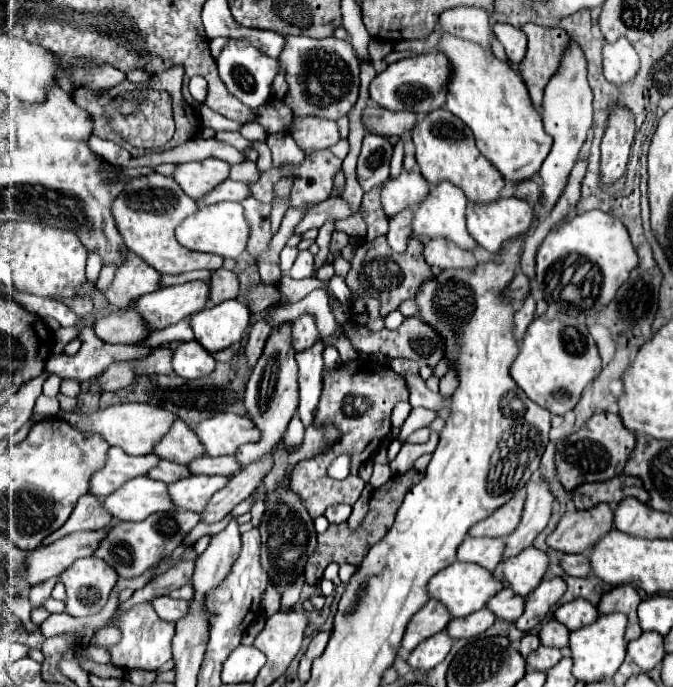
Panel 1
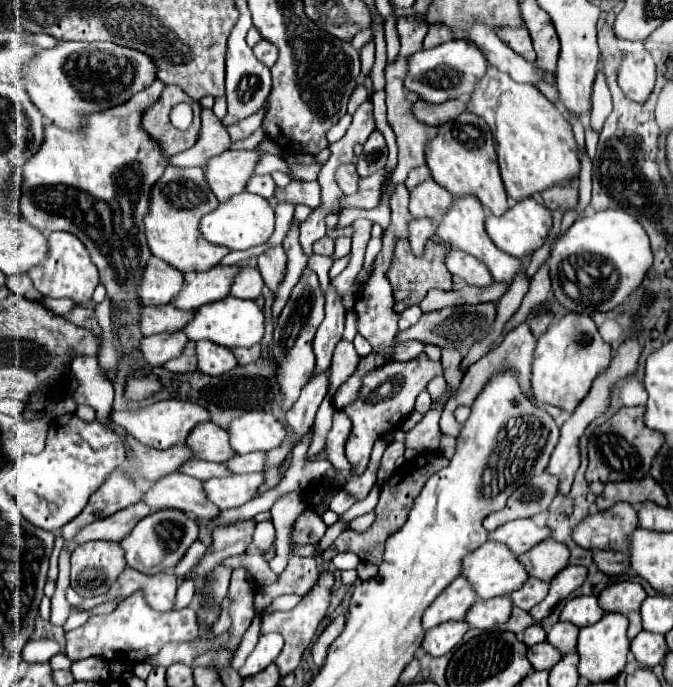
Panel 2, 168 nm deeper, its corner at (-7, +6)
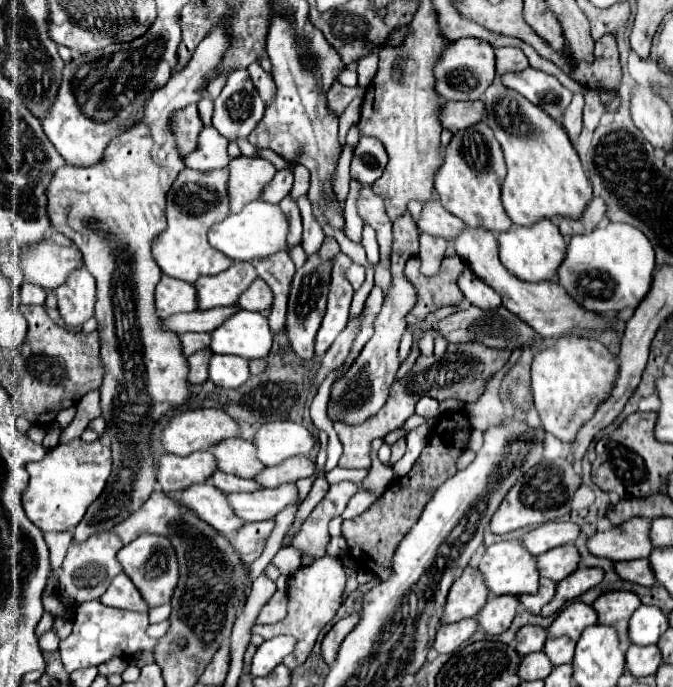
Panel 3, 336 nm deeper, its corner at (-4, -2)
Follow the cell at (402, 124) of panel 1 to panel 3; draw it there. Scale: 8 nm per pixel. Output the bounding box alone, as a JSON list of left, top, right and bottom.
[441,101,485,131]

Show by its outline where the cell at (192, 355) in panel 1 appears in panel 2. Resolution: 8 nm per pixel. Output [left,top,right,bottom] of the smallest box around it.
[196,341,238,375]

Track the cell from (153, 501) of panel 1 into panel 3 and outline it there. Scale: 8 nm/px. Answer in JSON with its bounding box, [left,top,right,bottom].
[179,483,245,537]

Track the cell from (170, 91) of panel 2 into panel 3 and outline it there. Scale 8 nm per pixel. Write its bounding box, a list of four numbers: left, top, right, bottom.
[175,105,203,155]

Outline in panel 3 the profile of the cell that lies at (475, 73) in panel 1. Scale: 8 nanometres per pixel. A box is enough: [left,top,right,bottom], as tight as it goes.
[485,79,593,227]

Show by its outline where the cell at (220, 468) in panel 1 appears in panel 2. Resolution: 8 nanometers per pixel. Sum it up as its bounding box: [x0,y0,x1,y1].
[226,453,264,473]

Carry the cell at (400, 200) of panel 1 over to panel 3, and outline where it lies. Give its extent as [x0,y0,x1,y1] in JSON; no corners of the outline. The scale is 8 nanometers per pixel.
[419,201,467,241]

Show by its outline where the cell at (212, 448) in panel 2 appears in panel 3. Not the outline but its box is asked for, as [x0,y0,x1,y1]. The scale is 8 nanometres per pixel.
[211,439,265,479]

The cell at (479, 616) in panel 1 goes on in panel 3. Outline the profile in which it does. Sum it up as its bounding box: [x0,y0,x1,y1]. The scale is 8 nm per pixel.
[477,595,519,635]

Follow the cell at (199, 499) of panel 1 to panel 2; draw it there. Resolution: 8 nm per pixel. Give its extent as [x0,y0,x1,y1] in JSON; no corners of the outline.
[202,473,264,509]

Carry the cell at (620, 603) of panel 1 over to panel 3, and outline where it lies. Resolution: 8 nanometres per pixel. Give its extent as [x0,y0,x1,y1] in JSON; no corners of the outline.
[595,591,641,647]

